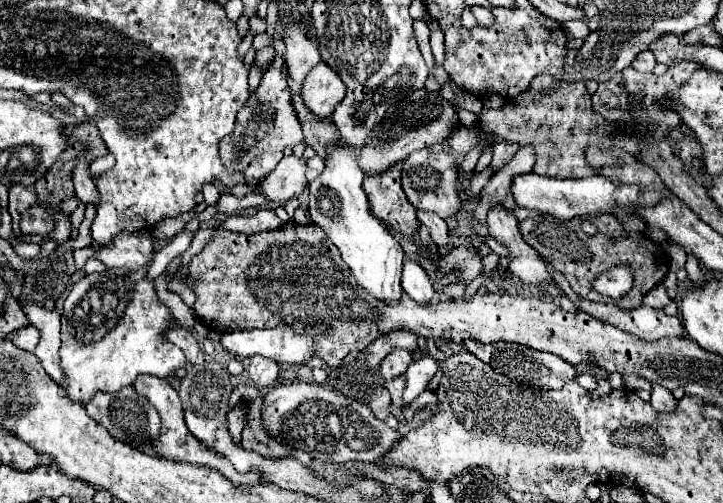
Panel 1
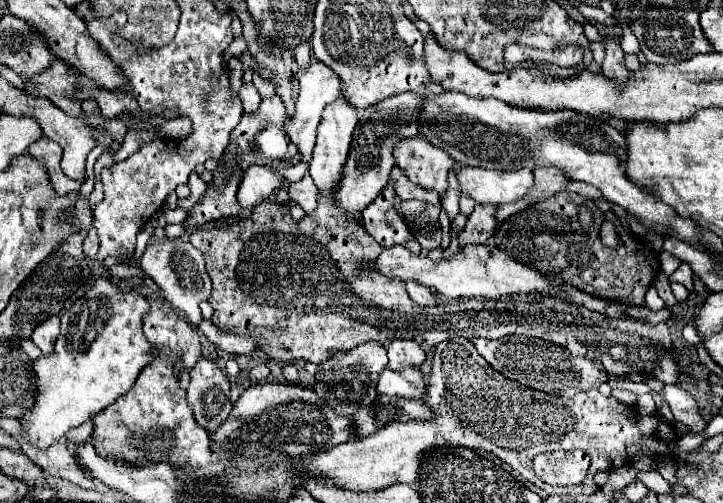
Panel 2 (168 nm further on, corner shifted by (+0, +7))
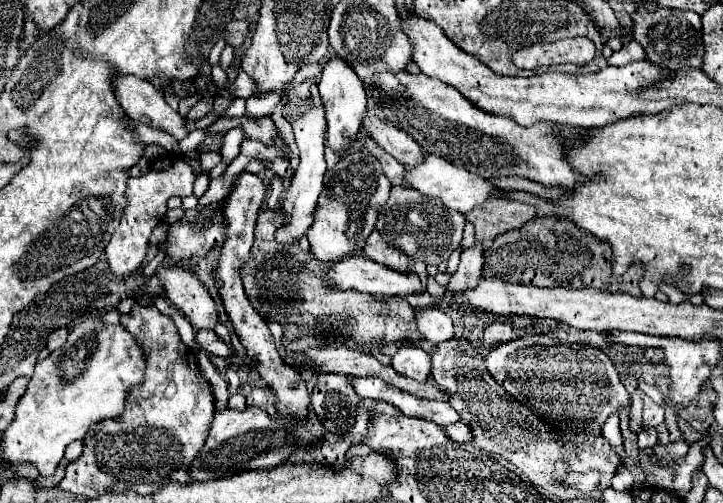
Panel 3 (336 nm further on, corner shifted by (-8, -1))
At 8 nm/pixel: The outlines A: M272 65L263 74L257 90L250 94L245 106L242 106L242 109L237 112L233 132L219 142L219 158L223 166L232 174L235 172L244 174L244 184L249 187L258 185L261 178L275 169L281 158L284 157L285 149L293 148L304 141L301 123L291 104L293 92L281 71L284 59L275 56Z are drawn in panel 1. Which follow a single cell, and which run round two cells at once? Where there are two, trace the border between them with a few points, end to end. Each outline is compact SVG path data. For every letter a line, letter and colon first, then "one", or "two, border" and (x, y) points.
A: one

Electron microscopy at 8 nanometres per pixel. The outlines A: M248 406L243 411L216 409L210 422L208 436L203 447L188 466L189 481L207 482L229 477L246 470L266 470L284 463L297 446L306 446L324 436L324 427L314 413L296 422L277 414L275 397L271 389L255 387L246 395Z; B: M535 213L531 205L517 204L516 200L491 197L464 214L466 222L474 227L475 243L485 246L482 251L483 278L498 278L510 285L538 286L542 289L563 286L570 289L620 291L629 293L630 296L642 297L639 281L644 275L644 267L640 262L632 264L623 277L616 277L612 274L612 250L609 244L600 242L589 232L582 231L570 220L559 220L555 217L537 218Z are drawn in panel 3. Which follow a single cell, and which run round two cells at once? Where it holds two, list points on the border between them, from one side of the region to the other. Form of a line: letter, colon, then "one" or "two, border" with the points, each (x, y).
A: two, border (248, 407), (257, 406), (269, 415), (276, 414)
B: two, border (535, 217), (519, 228), (509, 229), (498, 234), (485, 246)

